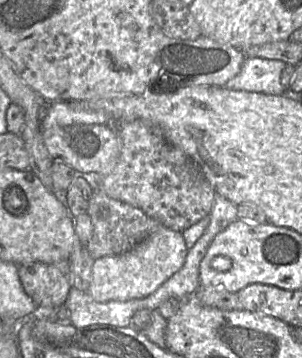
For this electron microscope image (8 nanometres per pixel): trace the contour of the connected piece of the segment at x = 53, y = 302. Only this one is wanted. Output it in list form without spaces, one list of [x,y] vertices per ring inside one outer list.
[[[33,262],[17,266],[21,285],[38,309],[58,309],[64,304],[71,288],[67,262]]]

